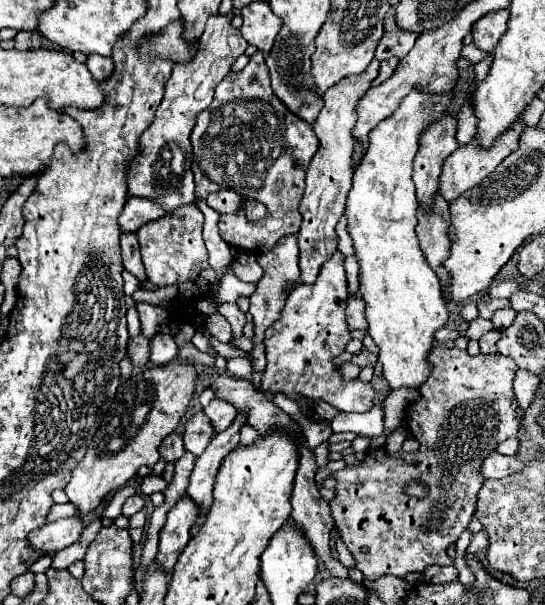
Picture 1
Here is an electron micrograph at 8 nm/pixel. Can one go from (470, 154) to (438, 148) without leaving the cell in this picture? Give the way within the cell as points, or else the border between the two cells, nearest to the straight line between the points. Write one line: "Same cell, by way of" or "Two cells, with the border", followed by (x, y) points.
Two cells, with the border (438, 194), (439, 177), (443, 163), (445, 163), (445, 159), (455, 149), (458, 149), (458, 146)

